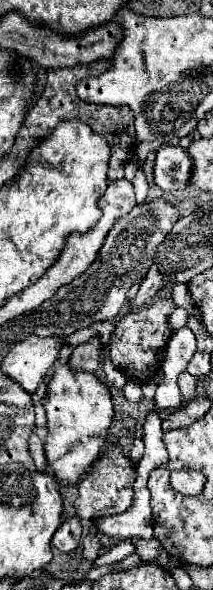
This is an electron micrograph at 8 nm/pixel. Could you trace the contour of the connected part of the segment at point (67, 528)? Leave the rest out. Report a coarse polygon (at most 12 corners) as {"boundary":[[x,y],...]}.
{"boundary":[[66,519],[52,545],[60,553],[72,553],[82,539],[80,521]]}

